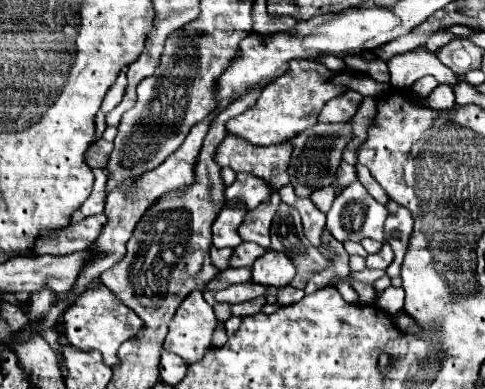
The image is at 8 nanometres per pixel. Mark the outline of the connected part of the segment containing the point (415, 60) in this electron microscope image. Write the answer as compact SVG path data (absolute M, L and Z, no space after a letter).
M418 47L414 51L408 51L404 55L394 55L388 61L390 69L390 85L394 89L408 89L414 81L418 81L424 75L436 77L438 83L450 83L458 79L446 65L440 63L436 55L432 55L428 49Z

